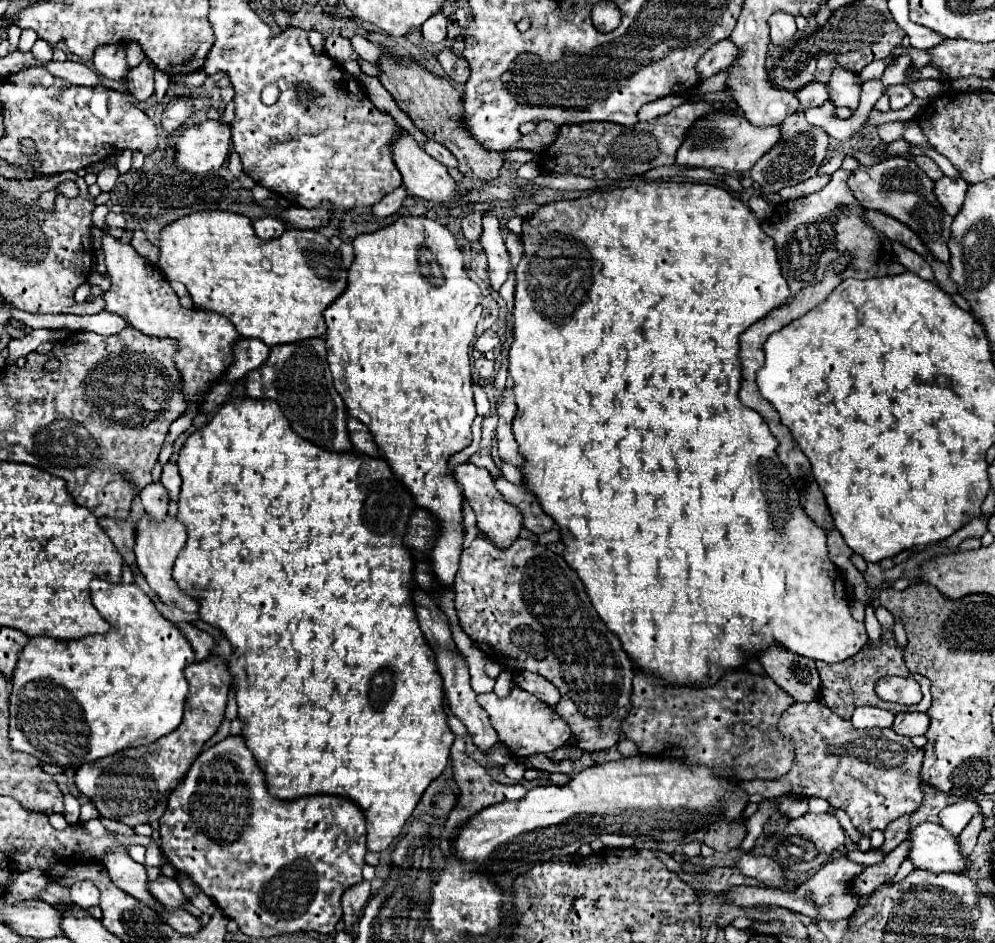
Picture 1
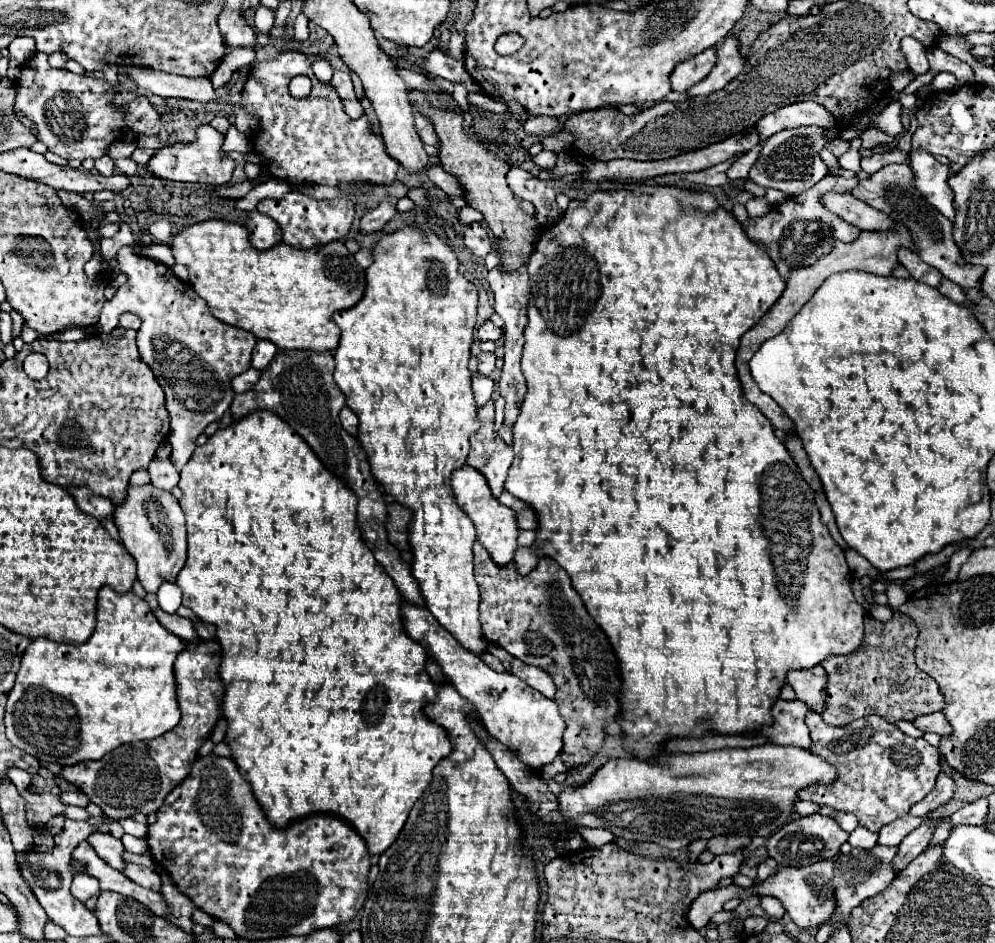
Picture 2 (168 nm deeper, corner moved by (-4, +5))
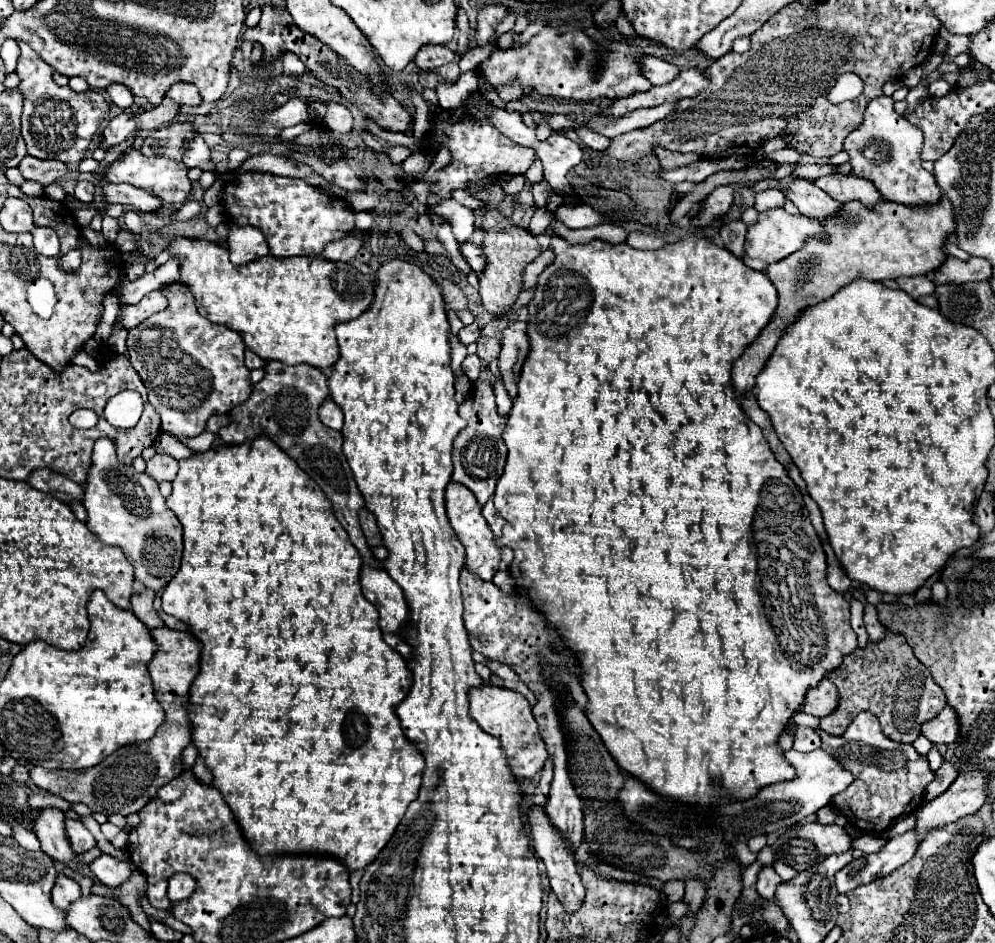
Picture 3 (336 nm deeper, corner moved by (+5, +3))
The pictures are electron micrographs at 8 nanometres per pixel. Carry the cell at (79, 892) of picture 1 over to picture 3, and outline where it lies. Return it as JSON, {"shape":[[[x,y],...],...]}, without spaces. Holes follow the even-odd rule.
{"shape":[[[58,875],[58,881],[52,889],[54,905],[58,905],[60,909],[68,909],[78,897],[80,897],[80,885],[66,875]]]}

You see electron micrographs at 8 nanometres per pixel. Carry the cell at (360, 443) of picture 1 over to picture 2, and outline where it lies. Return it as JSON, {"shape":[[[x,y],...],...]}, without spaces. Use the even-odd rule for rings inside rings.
{"shape":[[[343,407],[343,411],[341,411],[341,425],[343,425],[343,429],[349,433],[349,435],[357,435],[357,425],[359,425],[359,421],[357,421],[357,415],[349,409],[349,407]]]}

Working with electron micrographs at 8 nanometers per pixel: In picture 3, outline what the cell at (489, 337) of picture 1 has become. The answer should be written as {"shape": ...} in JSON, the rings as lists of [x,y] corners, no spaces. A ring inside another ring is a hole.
{"shape":[[[478,323],[466,325],[466,327],[462,327],[462,331],[460,331],[460,341],[462,341],[464,345],[470,345],[470,343],[478,341],[480,331],[482,331],[482,329],[480,329],[480,325],[478,325]]]}

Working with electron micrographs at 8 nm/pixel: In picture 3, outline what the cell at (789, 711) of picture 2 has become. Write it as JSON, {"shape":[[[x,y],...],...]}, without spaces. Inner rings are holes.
{"shape":[[[788,723],[784,733],[790,733],[792,739],[794,739],[794,749],[796,751],[814,751],[820,747],[820,737],[816,735],[814,729],[810,727],[802,727],[802,725],[794,725],[794,723]]]}

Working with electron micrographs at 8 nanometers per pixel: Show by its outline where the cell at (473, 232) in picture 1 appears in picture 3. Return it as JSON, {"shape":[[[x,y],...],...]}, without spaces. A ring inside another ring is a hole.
{"shape":[[[470,241],[460,243],[460,253],[464,255],[466,263],[468,263],[476,273],[480,273],[480,271],[482,271],[482,265],[486,265],[486,263],[484,263],[484,253],[482,253],[482,249],[480,249],[476,243],[470,243]]]}

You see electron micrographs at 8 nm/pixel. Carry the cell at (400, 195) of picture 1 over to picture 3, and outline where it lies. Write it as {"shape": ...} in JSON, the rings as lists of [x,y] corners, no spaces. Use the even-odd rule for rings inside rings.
{"shape":[[[354,231],[348,237],[332,241],[330,245],[326,245],[326,249],[322,251],[320,257],[326,257],[330,261],[350,261],[358,253],[358,249],[364,245],[364,239],[366,239],[364,233]]]}

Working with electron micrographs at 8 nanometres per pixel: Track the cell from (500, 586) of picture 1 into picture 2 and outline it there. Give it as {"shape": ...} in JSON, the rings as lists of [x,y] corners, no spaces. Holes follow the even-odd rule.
{"shape":[[[475,543],[473,553],[475,553],[475,579],[481,591],[479,621],[481,621],[483,637],[489,643],[503,647],[509,655],[521,659],[523,663],[535,665],[551,675],[557,687],[553,701],[559,705],[559,713],[567,725],[563,733],[561,759],[567,769],[587,765],[593,759],[593,755],[601,749],[607,737],[603,733],[603,727],[615,721],[619,715],[619,703],[615,695],[621,689],[621,679],[619,679],[619,663],[613,653],[613,647],[609,645],[605,633],[595,625],[595,621],[587,613],[577,591],[571,587],[571,579],[567,571],[561,569],[553,559],[549,557],[539,559],[537,567],[527,577],[521,577],[513,563],[507,567],[497,567],[481,543]]]}

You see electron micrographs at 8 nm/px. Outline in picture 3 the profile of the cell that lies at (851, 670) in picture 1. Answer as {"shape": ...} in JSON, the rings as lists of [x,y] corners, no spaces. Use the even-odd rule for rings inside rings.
{"shape":[[[886,629],[884,639],[868,641],[862,649],[844,655],[838,669],[826,673],[826,677],[838,689],[838,707],[832,715],[820,719],[820,727],[830,735],[842,735],[850,721],[862,713],[870,711],[878,717],[886,737],[898,743],[912,743],[920,735],[920,725],[940,713],[946,705],[942,689],[934,683],[926,667],[914,657],[906,637]]]}

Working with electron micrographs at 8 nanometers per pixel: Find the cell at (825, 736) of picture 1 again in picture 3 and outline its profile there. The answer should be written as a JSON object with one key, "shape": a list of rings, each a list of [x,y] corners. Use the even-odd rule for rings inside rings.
{"shape":[[[858,713],[840,737],[834,737],[822,729],[816,729],[816,733],[822,739],[820,749],[826,749],[830,757],[834,757],[844,769],[854,775],[850,787],[832,797],[832,807],[842,813],[856,829],[882,833],[892,825],[896,817],[914,813],[924,803],[922,793],[934,779],[928,759],[916,753],[912,745],[888,739],[872,713]]]}

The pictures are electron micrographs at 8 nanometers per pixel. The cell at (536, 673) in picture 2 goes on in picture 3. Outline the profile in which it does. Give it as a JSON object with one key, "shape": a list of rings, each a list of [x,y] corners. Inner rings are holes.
{"shape":[[[492,661],[492,663],[488,663],[488,667],[492,671],[492,675],[490,675],[490,683],[492,685],[496,685],[496,687],[508,687],[512,691],[518,691],[518,693],[522,693],[530,701],[530,705],[534,705],[534,701],[536,701],[534,693],[520,681],[520,677],[508,665]]]}

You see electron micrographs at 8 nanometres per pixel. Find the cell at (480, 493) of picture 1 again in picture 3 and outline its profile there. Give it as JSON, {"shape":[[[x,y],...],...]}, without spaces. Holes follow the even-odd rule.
{"shape":[[[450,481],[446,485],[446,513],[448,513],[452,529],[456,531],[458,539],[466,547],[466,567],[472,573],[478,573],[478,577],[482,577],[484,581],[490,581],[494,577],[494,573],[498,571],[502,553],[500,553],[500,547],[496,543],[496,537],[494,537],[490,525],[482,517],[482,507],[478,505],[474,493],[470,493],[470,489],[466,489],[464,485]]]}

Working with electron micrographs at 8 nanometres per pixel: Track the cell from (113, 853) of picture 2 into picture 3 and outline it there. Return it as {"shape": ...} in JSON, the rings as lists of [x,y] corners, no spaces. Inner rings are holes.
{"shape":[[[66,819],[66,833],[70,837],[70,843],[74,845],[74,851],[78,855],[84,855],[86,851],[96,847],[96,841],[92,837],[92,833],[82,825],[82,821],[74,821],[74,819]]]}

